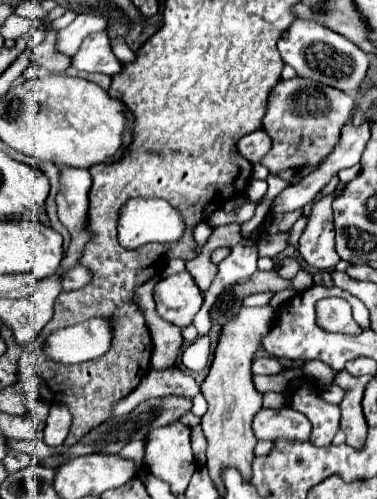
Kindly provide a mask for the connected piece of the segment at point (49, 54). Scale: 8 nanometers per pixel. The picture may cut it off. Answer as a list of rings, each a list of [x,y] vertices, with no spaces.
[[[49,32],[47,38],[39,46],[33,48],[31,62],[47,72],[65,72],[71,64],[71,58],[67,58],[55,50],[55,36],[57,36],[55,32]]]

